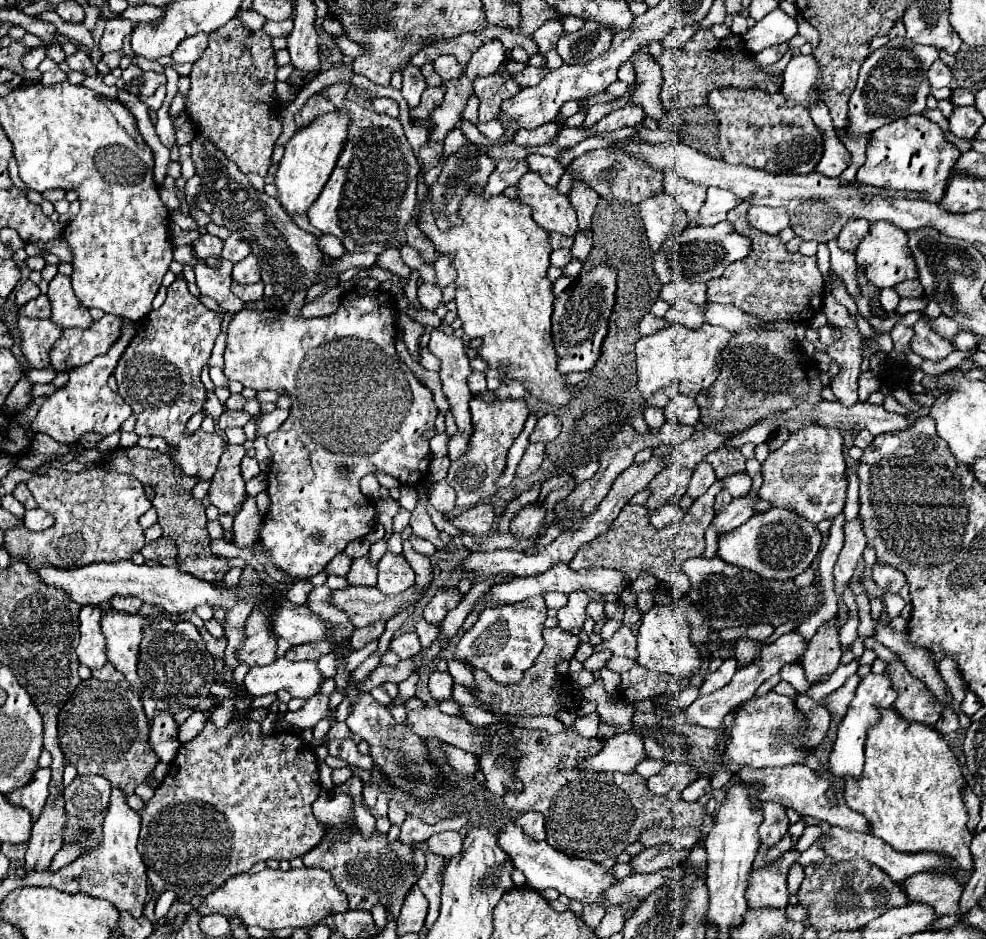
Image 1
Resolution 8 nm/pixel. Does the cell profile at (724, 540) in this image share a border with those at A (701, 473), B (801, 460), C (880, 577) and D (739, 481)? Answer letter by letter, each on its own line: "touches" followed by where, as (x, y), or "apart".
A: apart
B: touches (796, 513)
C: apart
D: apart

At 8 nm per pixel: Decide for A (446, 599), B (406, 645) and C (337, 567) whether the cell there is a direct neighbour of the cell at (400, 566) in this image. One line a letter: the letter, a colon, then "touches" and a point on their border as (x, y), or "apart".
A: apart
B: apart
C: apart

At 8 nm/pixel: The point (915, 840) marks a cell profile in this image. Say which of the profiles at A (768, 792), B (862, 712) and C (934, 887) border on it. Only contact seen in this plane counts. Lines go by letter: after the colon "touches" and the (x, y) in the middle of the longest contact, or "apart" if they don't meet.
A: touches (854, 809)
B: touches (865, 742)
C: touches (951, 877)

